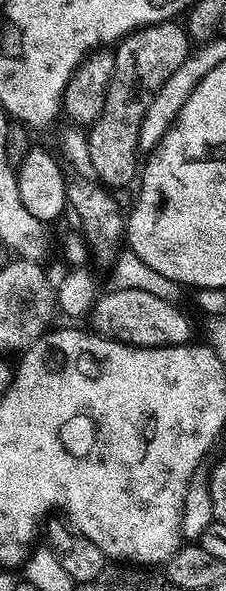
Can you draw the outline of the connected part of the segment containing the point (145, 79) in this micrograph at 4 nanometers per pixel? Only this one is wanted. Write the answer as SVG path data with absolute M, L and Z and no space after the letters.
M177 20L156 22L133 31L116 43L115 68L107 88L107 100L99 120L95 120L95 124L87 130L93 174L96 181L106 187L125 186L132 178L134 181L138 177L137 145L143 116L147 108L151 108L155 92L163 88L163 80L167 80L167 76L171 76L171 72L175 72L175 68L179 68L191 52L191 39L186 27L179 23Z

